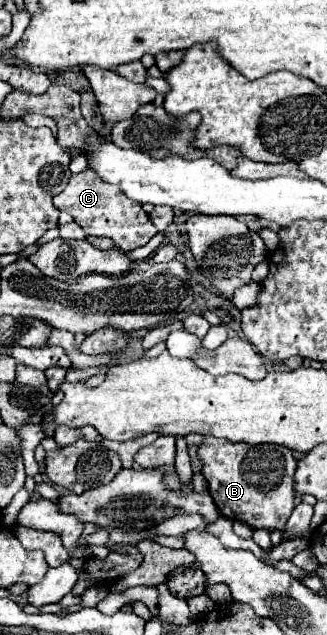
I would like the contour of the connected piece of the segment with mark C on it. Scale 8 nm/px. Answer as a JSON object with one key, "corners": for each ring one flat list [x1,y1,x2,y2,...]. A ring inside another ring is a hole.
{"corners":[[91,168,73,174,67,188,53,198,53,206,61,212,71,214,73,220,85,230,85,234,111,238,121,250,133,250,137,246,143,246,157,234,157,228,143,212,141,204,125,198,117,184,109,184,97,178,97,174]]}

